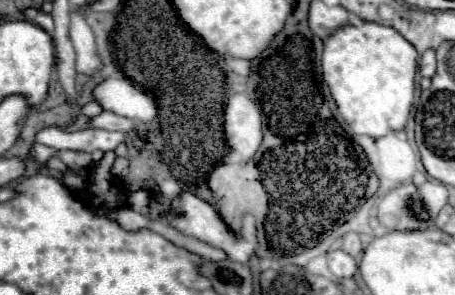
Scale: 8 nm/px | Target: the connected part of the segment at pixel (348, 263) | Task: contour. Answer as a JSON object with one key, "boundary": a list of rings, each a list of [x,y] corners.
{"boundary":[[[331,251],[331,253],[327,253],[327,259],[329,259],[329,271],[337,279],[353,277],[357,271],[357,261],[345,251]]]}

